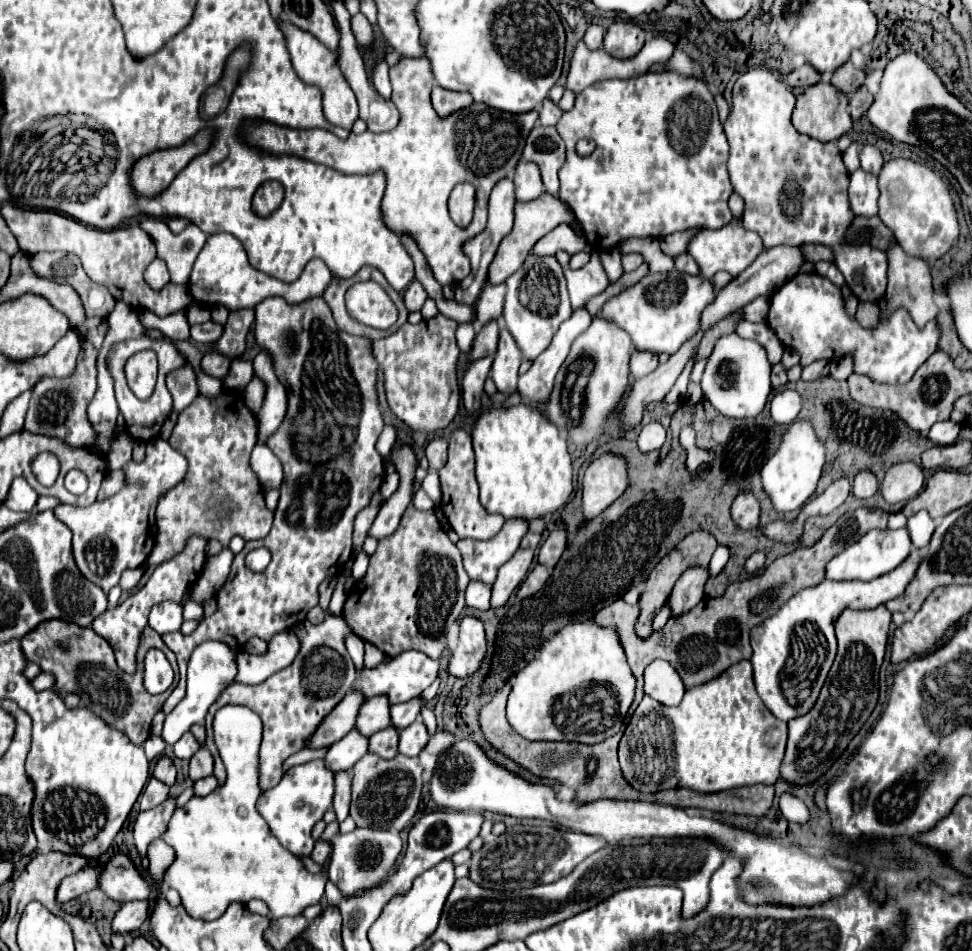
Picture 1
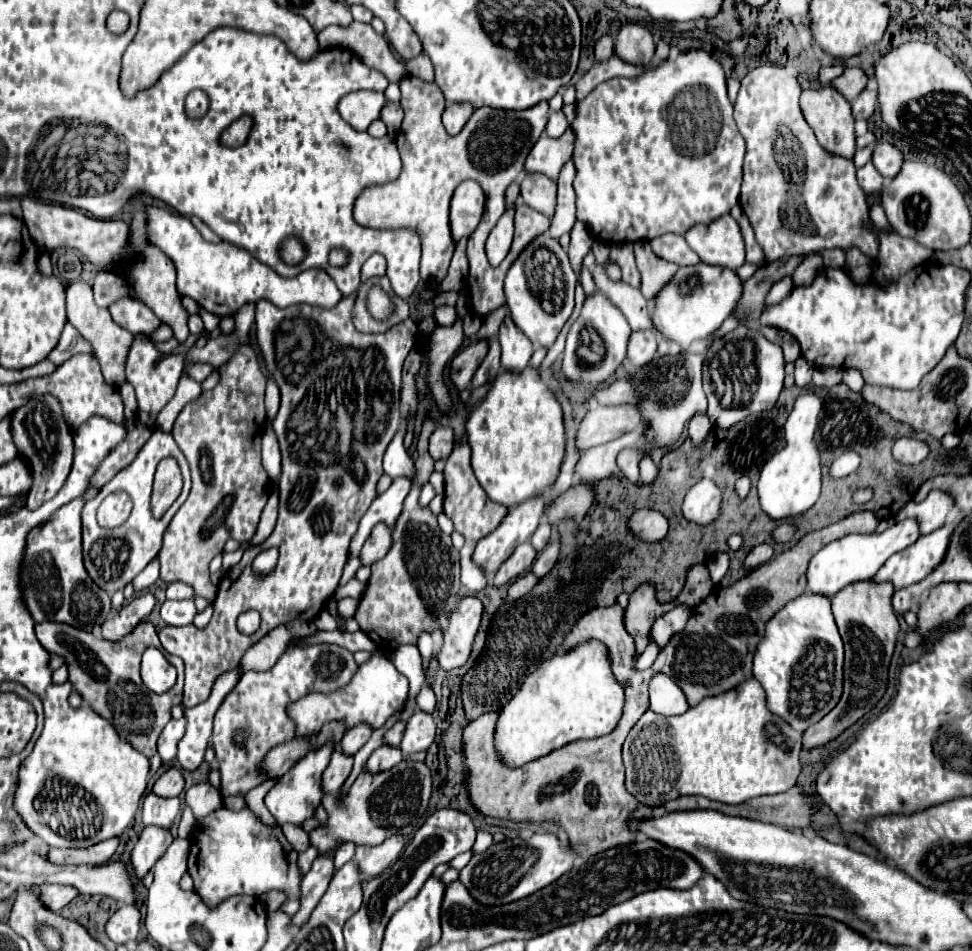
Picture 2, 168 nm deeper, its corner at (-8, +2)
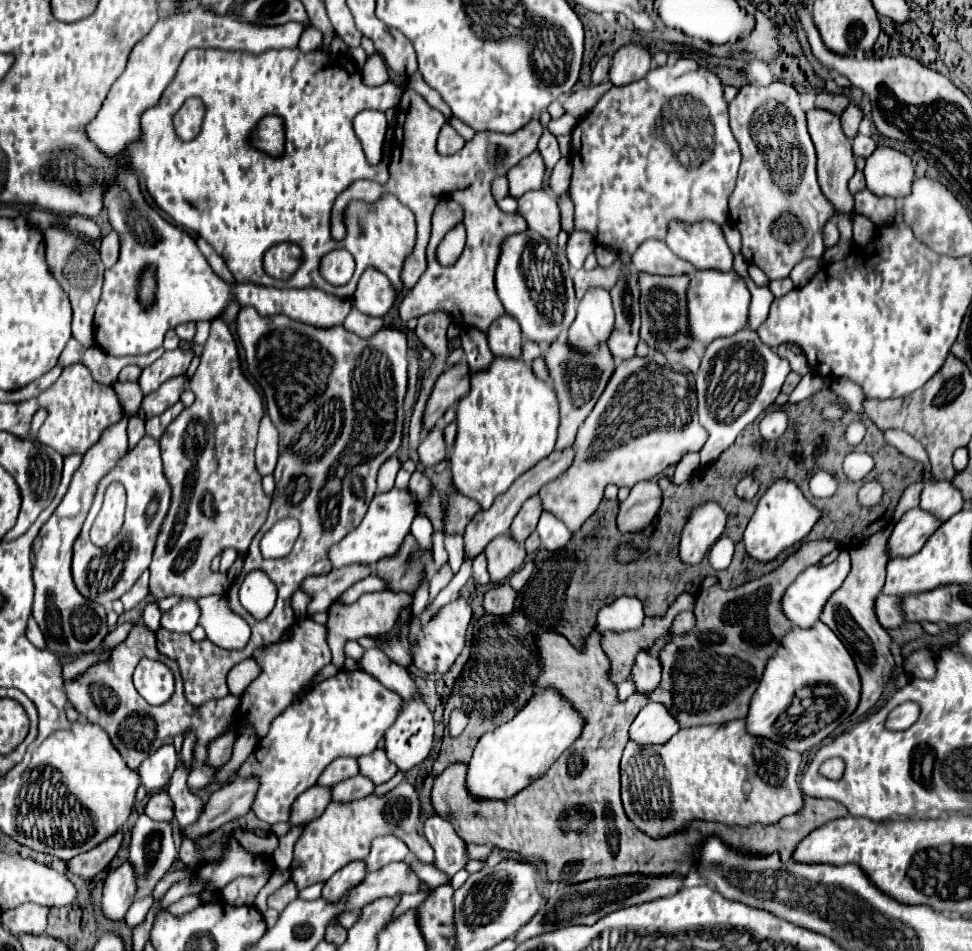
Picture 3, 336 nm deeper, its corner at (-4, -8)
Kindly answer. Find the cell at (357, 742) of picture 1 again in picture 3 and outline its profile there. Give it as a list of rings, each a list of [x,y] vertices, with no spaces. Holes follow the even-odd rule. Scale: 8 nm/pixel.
[[[322,786],[308,788],[292,804],[292,820],[288,820],[288,824],[304,826],[304,824],[316,820],[324,812],[328,802],[330,802],[330,788],[322,788]]]

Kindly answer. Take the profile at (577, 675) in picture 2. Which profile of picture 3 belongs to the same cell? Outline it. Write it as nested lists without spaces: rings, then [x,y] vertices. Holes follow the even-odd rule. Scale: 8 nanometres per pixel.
[[[554,688],[534,690],[534,696],[510,722],[500,724],[478,740],[468,762],[466,788],[480,800],[508,800],[516,796],[516,792],[540,778],[558,760],[558,756],[580,736],[582,728],[582,716],[560,692]]]

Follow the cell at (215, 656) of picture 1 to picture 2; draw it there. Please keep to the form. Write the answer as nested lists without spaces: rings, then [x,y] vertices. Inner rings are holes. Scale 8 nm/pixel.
[[[184,716],[180,720],[170,720],[164,728],[164,732],[158,738],[158,754],[162,756],[162,762],[170,762],[176,756],[176,746],[184,734]]]

